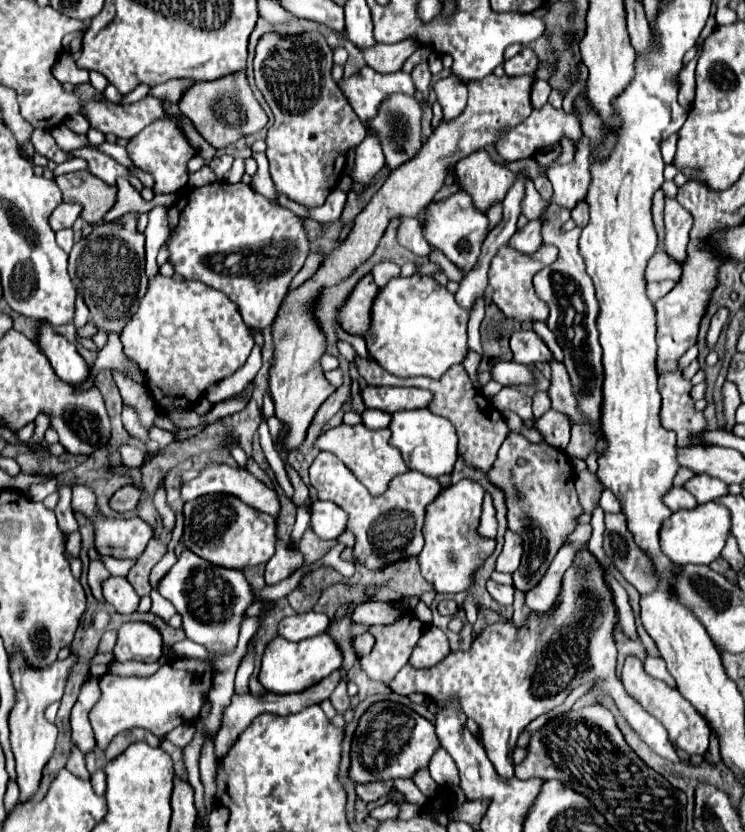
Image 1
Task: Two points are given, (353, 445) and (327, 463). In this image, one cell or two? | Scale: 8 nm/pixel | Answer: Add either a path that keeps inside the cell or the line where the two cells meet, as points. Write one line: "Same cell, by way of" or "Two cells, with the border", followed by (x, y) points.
Two cells, with the border (321, 451), (333, 453), (337, 458), (340, 458), (343, 464), (355, 474), (355, 478), (373, 496), (384, 494), (395, 476), (410, 470)

